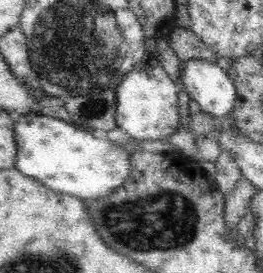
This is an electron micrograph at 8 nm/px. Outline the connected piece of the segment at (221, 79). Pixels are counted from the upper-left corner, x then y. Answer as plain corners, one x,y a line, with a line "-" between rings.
189,59
179,65
179,84
183,85
191,99
200,105
201,111
216,118
224,118
234,111
236,86
228,72
220,64
204,59

